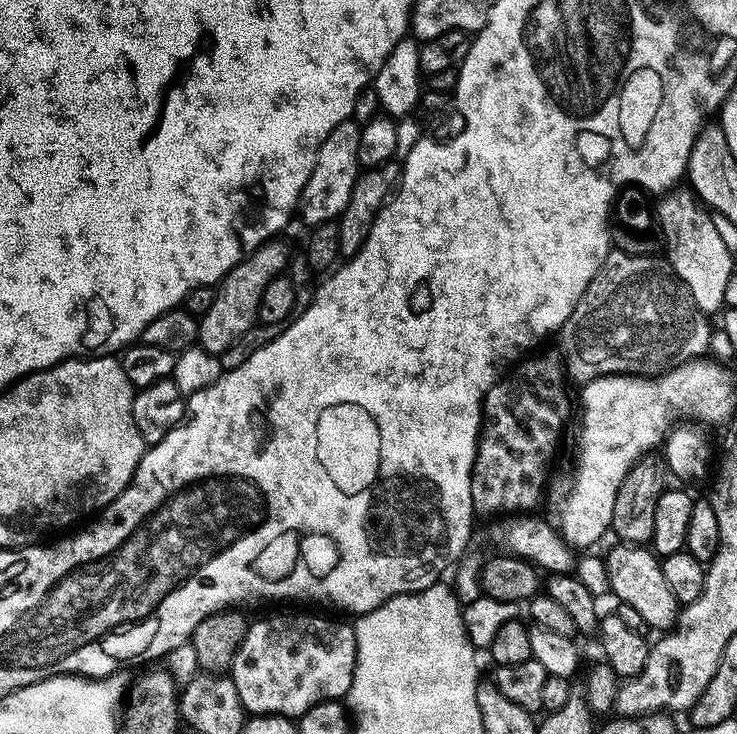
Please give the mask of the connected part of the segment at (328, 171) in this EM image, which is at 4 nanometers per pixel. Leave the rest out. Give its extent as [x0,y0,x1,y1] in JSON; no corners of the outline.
[298,119,362,226]

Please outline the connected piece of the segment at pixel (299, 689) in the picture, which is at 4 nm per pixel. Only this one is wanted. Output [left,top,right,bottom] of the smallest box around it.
[230,616,357,718]

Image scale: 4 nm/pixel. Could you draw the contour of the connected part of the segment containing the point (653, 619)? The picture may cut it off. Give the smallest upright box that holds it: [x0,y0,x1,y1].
[606,543,678,629]

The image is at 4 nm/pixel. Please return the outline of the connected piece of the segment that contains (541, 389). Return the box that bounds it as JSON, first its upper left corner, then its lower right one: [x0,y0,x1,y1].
[472,355,568,514]

